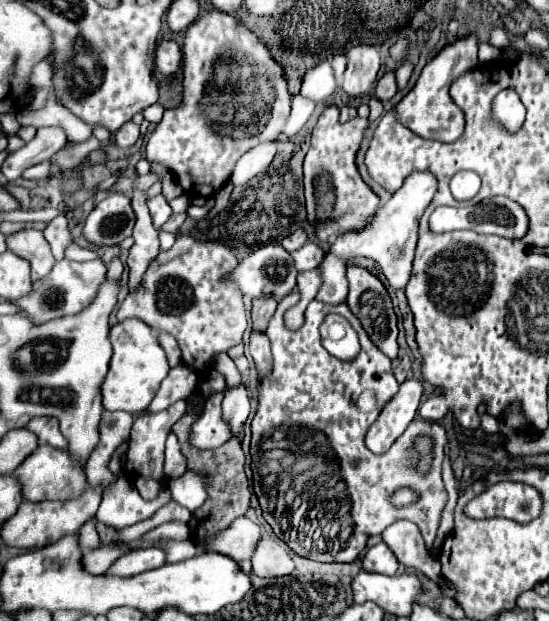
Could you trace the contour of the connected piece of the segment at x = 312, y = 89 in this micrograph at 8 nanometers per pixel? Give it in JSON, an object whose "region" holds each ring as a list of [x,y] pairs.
{"region":[[[322,61],[314,69],[306,71],[306,75],[302,79],[302,87],[300,87],[300,93],[304,97],[314,99],[314,101],[322,101],[328,95],[332,95],[334,91],[336,91],[336,81],[334,81],[330,63]]]}

